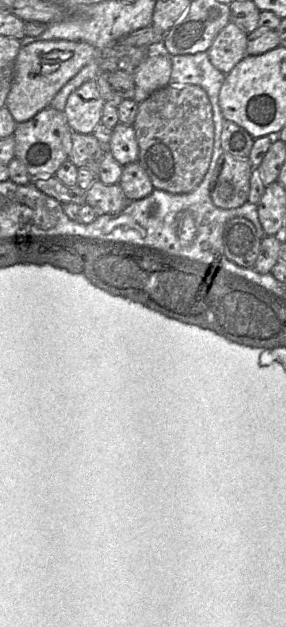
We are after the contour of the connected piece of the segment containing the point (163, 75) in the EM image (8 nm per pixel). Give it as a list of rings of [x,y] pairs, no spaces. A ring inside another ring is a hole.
[[[162,42],[148,46],[149,55],[132,71],[135,81],[133,99],[141,103],[155,91],[166,87],[172,76],[171,55]]]

